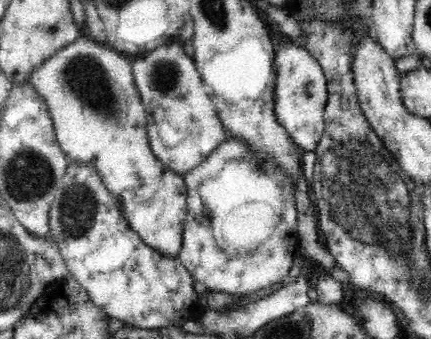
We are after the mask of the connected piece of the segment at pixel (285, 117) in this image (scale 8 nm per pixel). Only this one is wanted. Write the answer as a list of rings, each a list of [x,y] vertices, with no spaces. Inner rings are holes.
[[[289,40],[280,45],[274,59],[276,71],[275,120],[283,126],[303,153],[314,153],[326,127],[327,80],[320,63],[301,45]]]

